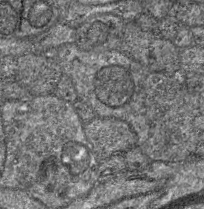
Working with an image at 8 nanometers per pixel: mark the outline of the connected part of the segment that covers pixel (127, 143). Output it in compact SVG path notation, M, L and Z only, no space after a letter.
M95 117L84 124L84 132L99 161L105 160L116 153L125 153L137 145L137 136L131 126L127 122L116 118Z

